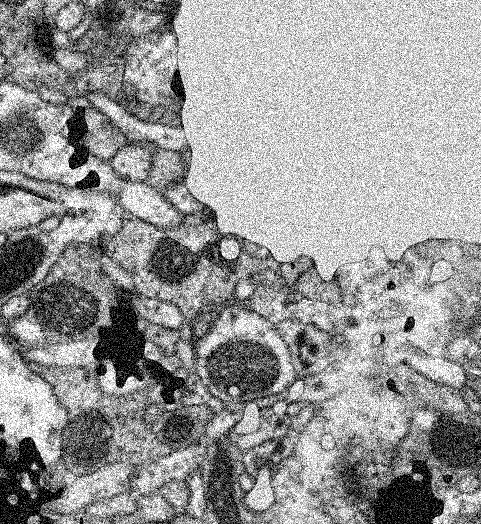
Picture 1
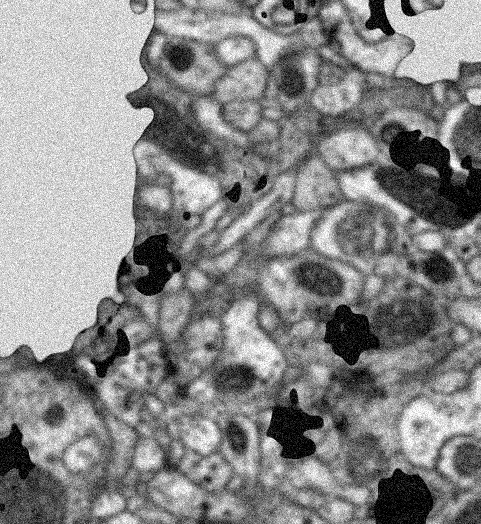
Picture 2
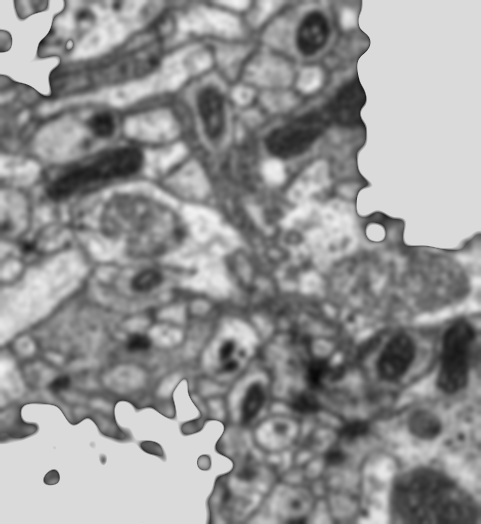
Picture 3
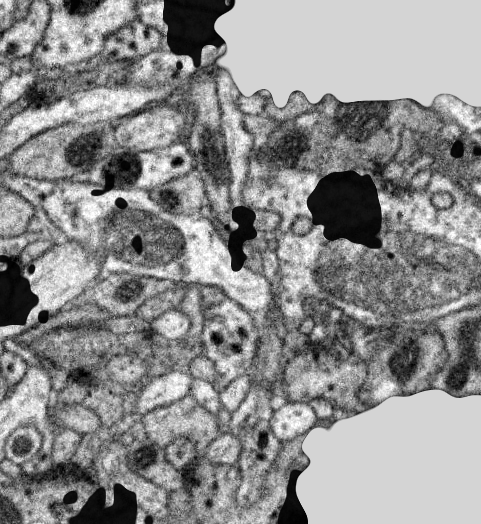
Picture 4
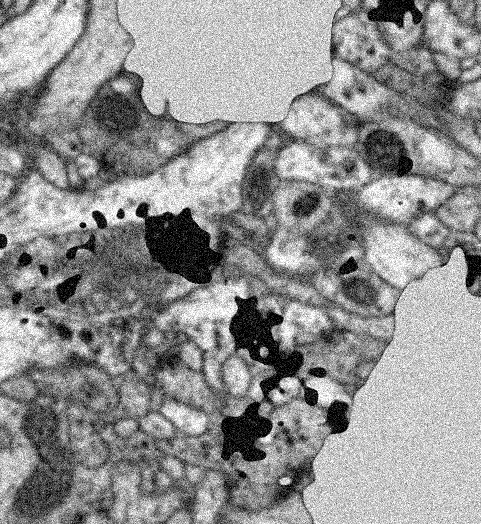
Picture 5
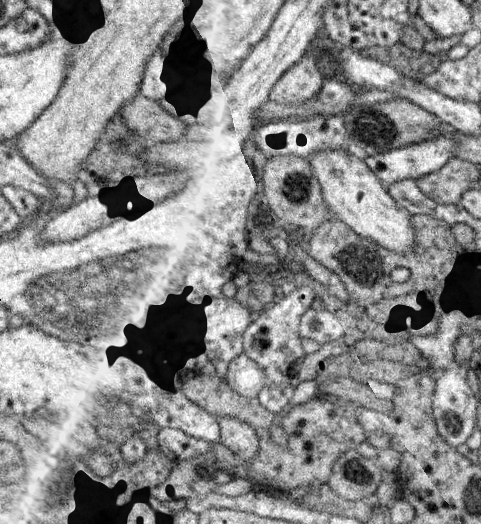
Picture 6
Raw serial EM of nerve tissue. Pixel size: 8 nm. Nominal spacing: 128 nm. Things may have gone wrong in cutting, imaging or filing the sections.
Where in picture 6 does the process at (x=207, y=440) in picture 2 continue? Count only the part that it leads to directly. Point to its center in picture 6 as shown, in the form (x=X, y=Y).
(x=13, y=373)

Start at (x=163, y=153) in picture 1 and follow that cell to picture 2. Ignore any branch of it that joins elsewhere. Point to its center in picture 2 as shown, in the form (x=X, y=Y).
(x=318, y=187)

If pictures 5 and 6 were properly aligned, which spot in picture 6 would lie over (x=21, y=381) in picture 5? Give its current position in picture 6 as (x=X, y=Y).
(x=27, y=406)

